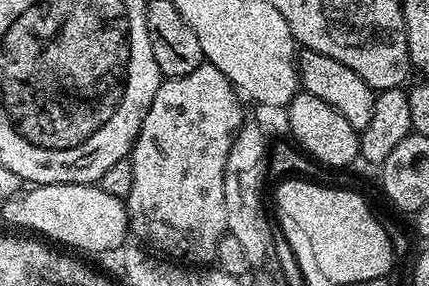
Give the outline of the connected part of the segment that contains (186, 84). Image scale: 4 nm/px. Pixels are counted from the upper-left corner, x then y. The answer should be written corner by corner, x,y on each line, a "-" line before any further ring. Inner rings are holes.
203,64
188,75
167,78
158,85
152,104
146,109
134,149
128,160
132,164
132,190
124,199
130,216
129,233
134,234
151,251
178,264
210,264
226,229
224,172
234,136
243,125
239,91
216,67

